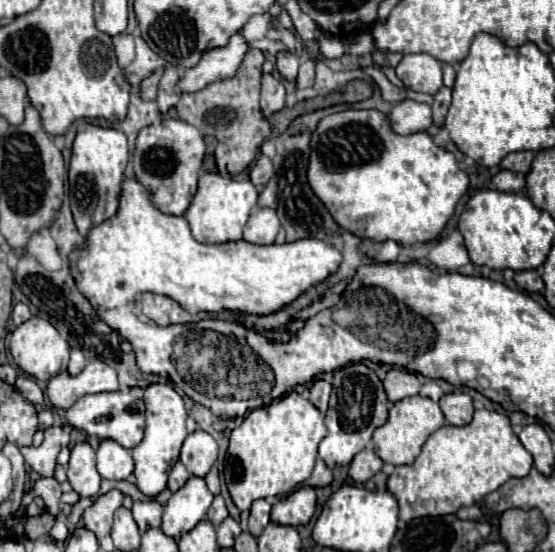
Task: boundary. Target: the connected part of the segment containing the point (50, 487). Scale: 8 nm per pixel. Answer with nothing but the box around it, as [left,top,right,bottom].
[23,477,62,514]

